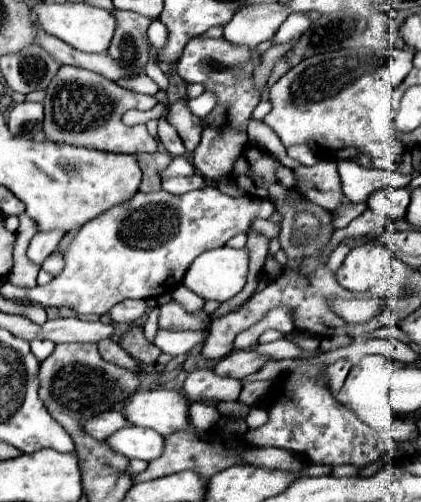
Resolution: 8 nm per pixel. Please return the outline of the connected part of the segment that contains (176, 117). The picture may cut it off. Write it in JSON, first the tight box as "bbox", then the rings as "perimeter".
{"bbox":[166,101,200,153],"perimeter":[[[176,101],[174,105],[170,105],[168,109],[168,115],[166,115],[166,121],[178,131],[184,147],[188,153],[192,153],[198,143],[200,143],[200,119],[194,117],[188,109],[186,109],[186,101]]]}

